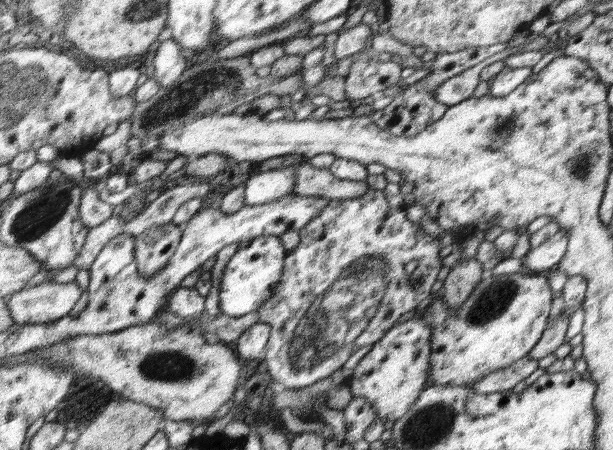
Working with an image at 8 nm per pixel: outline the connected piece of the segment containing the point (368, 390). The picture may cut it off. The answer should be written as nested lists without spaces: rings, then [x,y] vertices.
[[[410,318],[392,327],[384,337],[374,344],[364,358],[353,369],[353,375],[347,380],[353,397],[364,398],[377,413],[377,420],[391,424],[406,415],[407,411],[418,401],[419,395],[428,386],[428,369],[431,368],[431,333],[432,328],[425,319]]]

